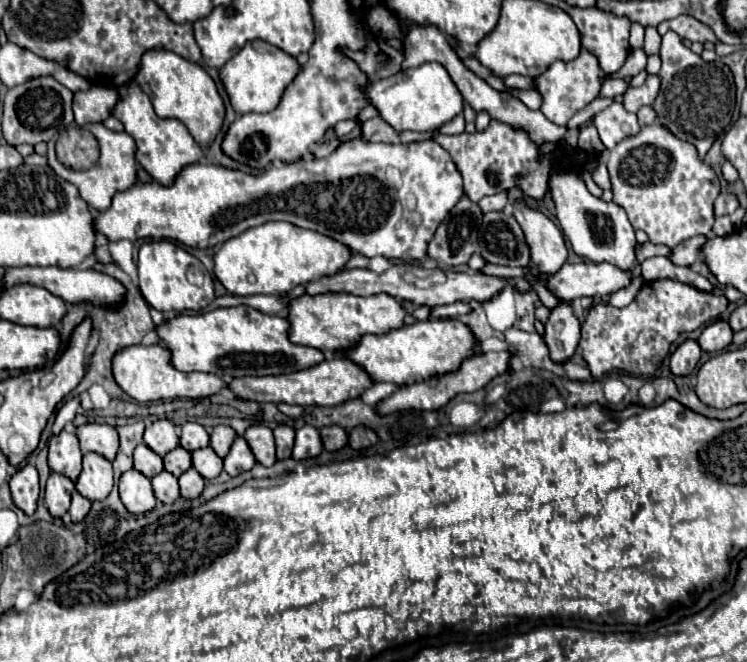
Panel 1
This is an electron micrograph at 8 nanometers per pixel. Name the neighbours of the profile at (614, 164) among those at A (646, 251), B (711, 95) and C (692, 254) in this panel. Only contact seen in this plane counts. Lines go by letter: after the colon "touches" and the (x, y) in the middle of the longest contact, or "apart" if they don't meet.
A: touches (660, 244)
B: touches (680, 139)
C: touches (690, 239)

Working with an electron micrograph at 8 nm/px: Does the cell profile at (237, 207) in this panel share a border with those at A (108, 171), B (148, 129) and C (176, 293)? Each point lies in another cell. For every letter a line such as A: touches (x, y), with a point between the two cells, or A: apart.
A: touches (116, 193)
B: touches (177, 174)
C: touches (168, 239)

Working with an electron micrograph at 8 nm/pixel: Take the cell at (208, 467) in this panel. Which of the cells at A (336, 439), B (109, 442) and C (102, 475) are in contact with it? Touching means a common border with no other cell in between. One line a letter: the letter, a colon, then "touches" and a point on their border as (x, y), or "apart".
A: apart
B: apart
C: apart

